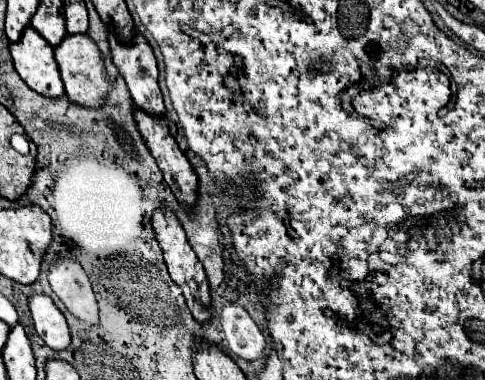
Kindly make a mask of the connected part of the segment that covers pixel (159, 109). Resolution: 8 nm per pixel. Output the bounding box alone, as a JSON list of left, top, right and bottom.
[109,31,165,117]

